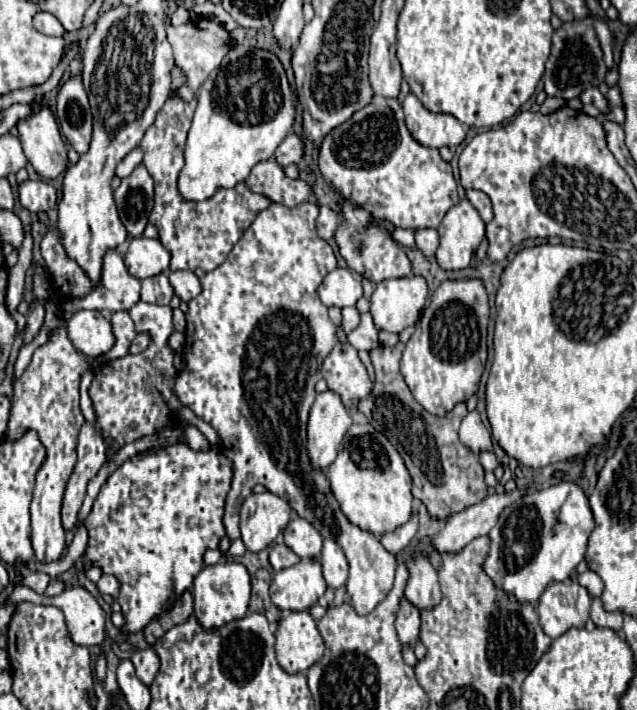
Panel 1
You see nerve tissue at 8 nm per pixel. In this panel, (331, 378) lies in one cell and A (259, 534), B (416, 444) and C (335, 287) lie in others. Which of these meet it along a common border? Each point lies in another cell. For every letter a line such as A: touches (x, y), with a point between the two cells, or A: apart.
A: apart
B: touches (365, 398)
C: apart

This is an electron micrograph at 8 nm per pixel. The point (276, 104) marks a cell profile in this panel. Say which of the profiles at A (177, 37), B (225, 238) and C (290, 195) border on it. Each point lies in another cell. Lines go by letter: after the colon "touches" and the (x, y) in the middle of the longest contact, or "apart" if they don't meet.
A: touches (213, 70)
B: touches (184, 162)
C: touches (255, 165)

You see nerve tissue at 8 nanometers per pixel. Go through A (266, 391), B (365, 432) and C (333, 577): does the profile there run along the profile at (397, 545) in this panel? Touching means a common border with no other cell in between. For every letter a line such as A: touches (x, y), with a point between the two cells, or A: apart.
A: touches (387, 550)
B: touches (398, 526)
C: apart

